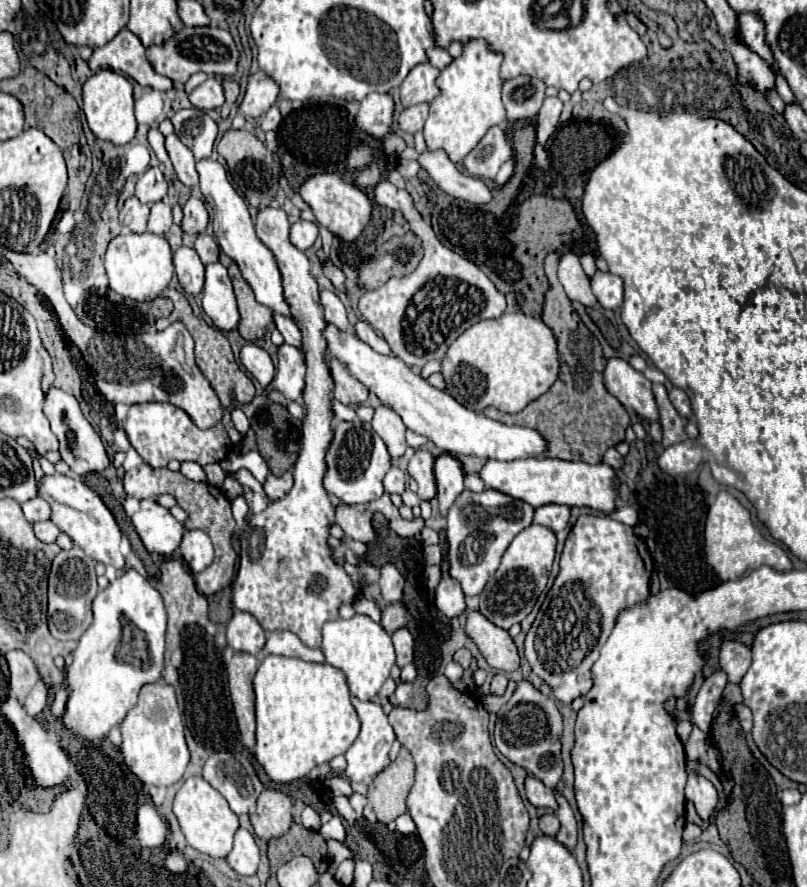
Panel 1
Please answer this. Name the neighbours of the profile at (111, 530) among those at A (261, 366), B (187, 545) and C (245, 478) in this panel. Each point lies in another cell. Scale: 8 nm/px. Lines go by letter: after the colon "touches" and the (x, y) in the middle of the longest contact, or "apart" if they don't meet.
A: apart
B: apart
C: apart

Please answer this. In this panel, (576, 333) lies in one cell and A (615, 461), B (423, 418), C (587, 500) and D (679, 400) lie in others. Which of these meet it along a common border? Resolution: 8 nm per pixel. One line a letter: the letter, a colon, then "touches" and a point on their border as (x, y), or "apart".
A: touches (606, 451)
B: touches (520, 425)
C: touches (573, 461)
D: apart

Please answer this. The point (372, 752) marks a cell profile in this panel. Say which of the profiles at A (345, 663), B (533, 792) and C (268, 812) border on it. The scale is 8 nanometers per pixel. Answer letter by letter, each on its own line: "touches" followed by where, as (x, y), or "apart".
A: touches (362, 699)
B: apart
C: apart

